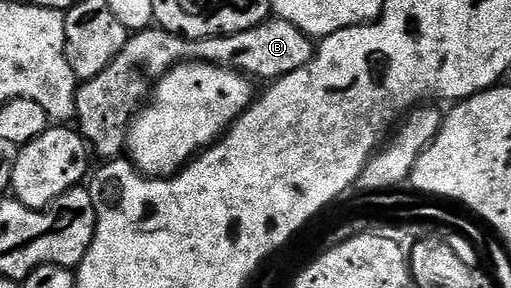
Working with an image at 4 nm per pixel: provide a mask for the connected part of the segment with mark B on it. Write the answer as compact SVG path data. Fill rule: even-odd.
M269 19L263 21L258 27L235 33L229 37L207 37L205 41L189 41L187 37L178 37L175 33L167 33L159 27L149 27L129 36L122 51L113 61L89 81L83 82L74 94L74 121L78 132L88 142L91 152L100 156L100 159L116 159L125 152L128 144L128 126L138 110L149 100L150 94L155 90L157 81L168 74L168 70L175 65L186 61L207 61L210 65L222 65L226 69L234 69L237 73L244 74L249 79L261 77L264 83L271 83L277 77L285 77L298 71L314 56L313 38L307 37L294 23Z

